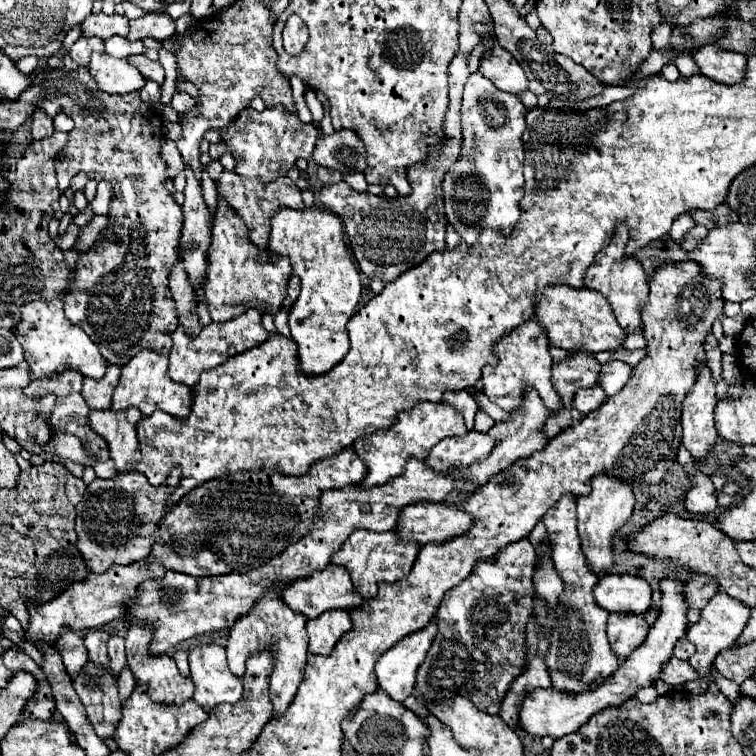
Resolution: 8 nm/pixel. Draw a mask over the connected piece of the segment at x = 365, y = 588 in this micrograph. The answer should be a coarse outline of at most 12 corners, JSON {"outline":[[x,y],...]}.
{"outline":[[356,530],[330,556],[364,600],[408,576],[420,546]]}

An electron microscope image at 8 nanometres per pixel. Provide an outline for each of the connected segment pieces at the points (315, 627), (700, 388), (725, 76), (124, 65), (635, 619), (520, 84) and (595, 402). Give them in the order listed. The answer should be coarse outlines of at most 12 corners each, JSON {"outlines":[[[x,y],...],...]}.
{"outlines":[[[346,610],[306,622],[308,652],[326,656],[350,626]],[[708,366],[682,404],[682,444],[694,460],[708,454],[718,432],[718,402]],[[700,46],[692,58],[700,72],[716,82],[744,80],[746,56]],[[92,54],[100,90],[128,94],[146,84],[126,58]],[[610,614],[608,640],[628,658],[648,636],[642,614]],[[494,46],[478,70],[502,92],[528,86],[514,56]],[[600,386],[580,388],[572,406],[588,414],[604,402]]]}

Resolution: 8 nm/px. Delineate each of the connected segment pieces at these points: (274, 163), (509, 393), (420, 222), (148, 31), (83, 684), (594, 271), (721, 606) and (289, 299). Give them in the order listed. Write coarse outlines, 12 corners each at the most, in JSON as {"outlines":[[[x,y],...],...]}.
{"outlines":[[[284,106],[244,108],[220,138],[234,172],[266,184],[318,140]],[[524,322],[496,346],[498,364],[482,372],[484,394],[502,410],[522,406],[534,388],[554,412],[544,330]],[[460,102],[446,144],[410,168],[408,196],[346,182],[320,190],[360,272],[392,282],[444,250],[440,184],[462,146]],[[148,12],[130,20],[128,40],[174,36],[168,14]],[[88,662],[74,690],[102,740],[120,722],[112,672]],[[620,224],[606,254],[584,274],[626,334],[642,326],[644,268],[624,256]],[[718,592],[688,630],[688,662],[708,678],[716,654],[730,648],[750,608]],[[292,275],[288,281],[284,306],[290,308],[300,293],[300,279]]]}

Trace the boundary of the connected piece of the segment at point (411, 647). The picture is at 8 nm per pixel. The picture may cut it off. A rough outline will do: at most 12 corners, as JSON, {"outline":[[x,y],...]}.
{"outline":[[436,622],[408,634],[374,666],[378,686],[396,702],[414,690],[416,670]]}

